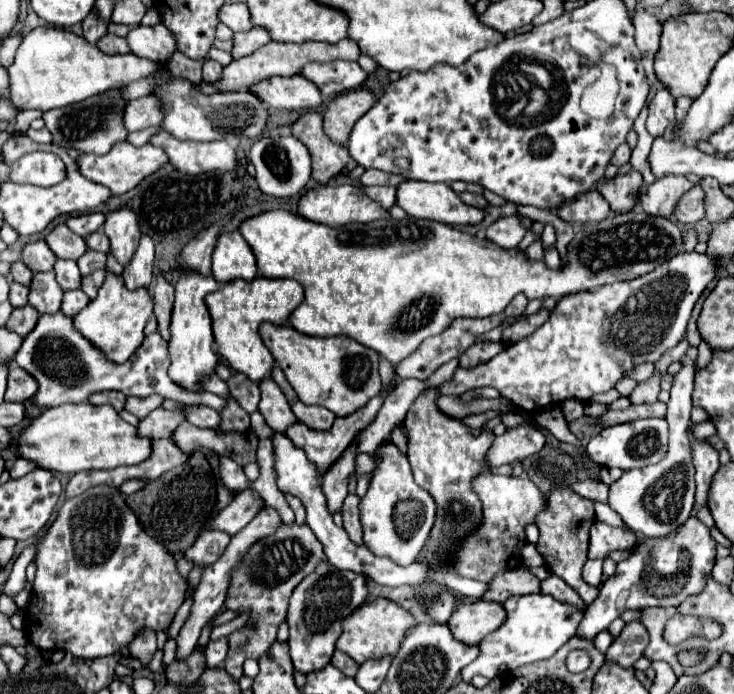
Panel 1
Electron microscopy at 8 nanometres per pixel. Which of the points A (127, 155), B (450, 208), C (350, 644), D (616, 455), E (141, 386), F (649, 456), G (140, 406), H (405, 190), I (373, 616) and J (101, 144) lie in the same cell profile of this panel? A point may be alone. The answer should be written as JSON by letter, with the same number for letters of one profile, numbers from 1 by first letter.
{"A":1,"B":2,"C":3,"D":4,"E":5,"F":4,"G":6,"H":2,"I":3,"J":7}

